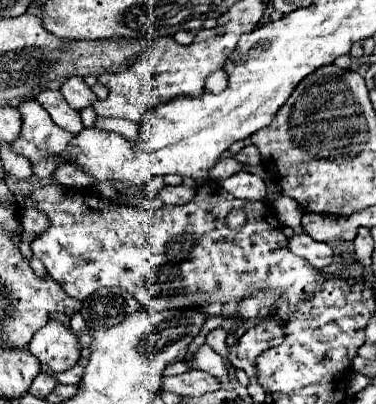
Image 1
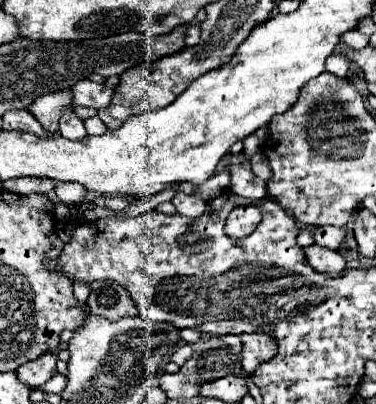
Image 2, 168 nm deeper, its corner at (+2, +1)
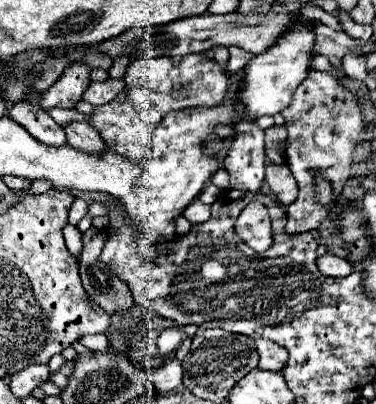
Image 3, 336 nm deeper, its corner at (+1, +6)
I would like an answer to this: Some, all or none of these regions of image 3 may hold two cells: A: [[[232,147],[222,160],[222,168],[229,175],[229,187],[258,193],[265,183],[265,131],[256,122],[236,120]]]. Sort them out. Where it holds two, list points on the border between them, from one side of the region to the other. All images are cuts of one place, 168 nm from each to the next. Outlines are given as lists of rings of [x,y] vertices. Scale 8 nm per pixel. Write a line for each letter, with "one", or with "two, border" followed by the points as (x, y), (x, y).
A: one

